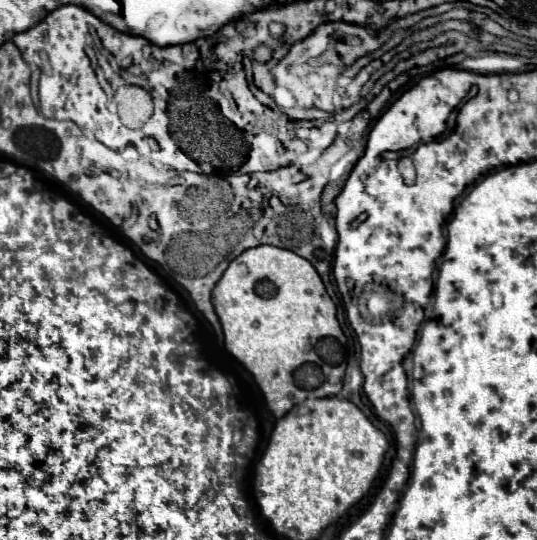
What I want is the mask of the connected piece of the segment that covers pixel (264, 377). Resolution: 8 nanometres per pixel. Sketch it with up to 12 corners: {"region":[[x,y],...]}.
{"region":[[246,249],[212,303],[226,349],[274,417],[341,391],[345,362],[314,391],[294,371],[318,339],[346,341],[304,257]]}

